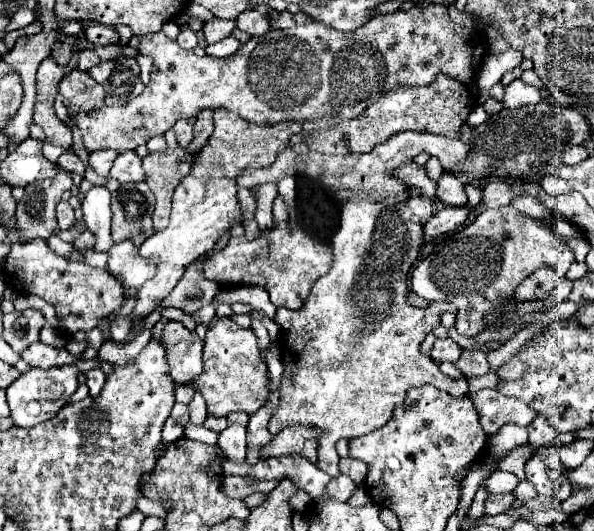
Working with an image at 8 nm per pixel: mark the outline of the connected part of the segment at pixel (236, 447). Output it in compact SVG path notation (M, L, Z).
M231 423L219 433L219 447L227 453L227 459L231 461L243 461L247 453L247 443L245 443L247 431L245 425L241 423Z

